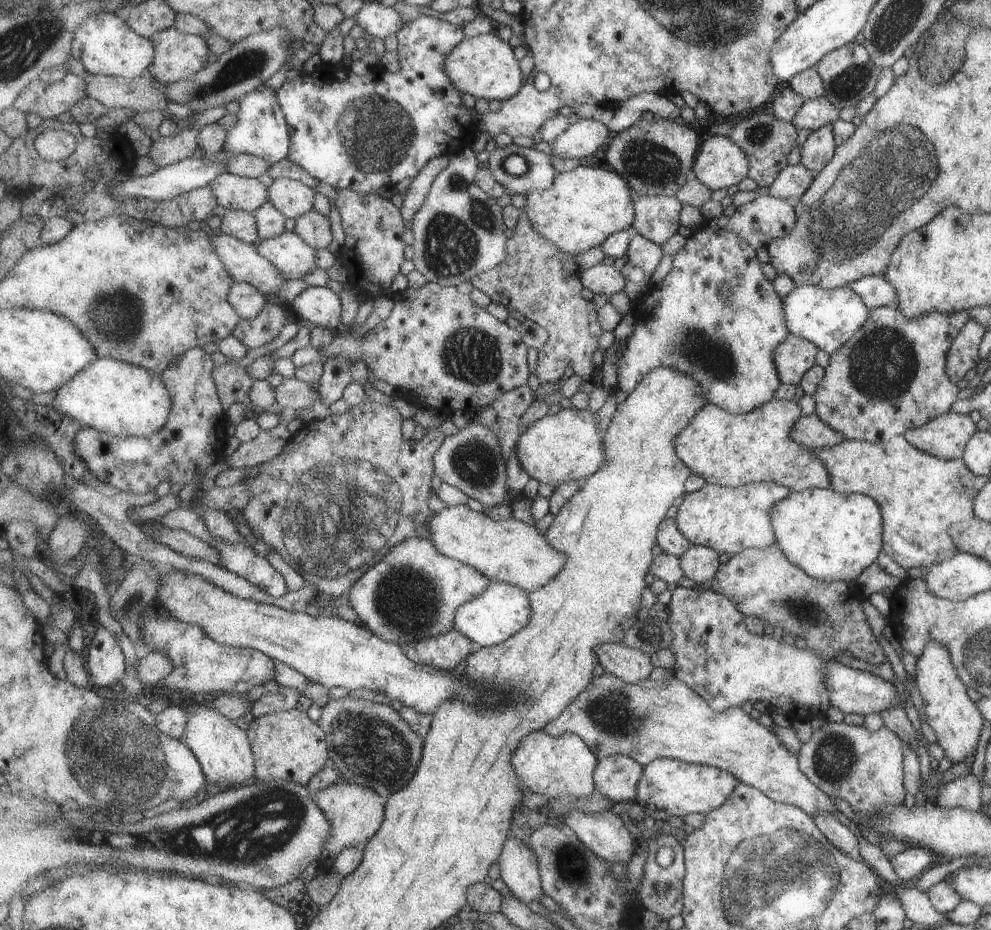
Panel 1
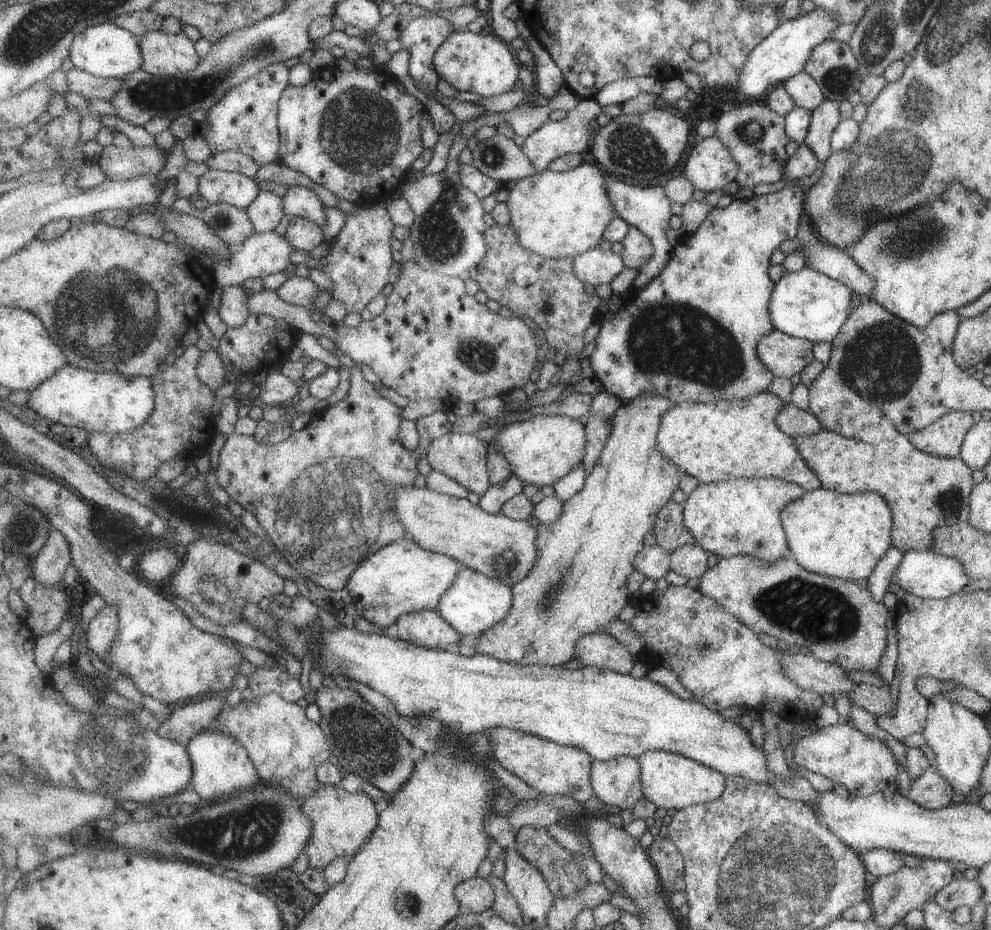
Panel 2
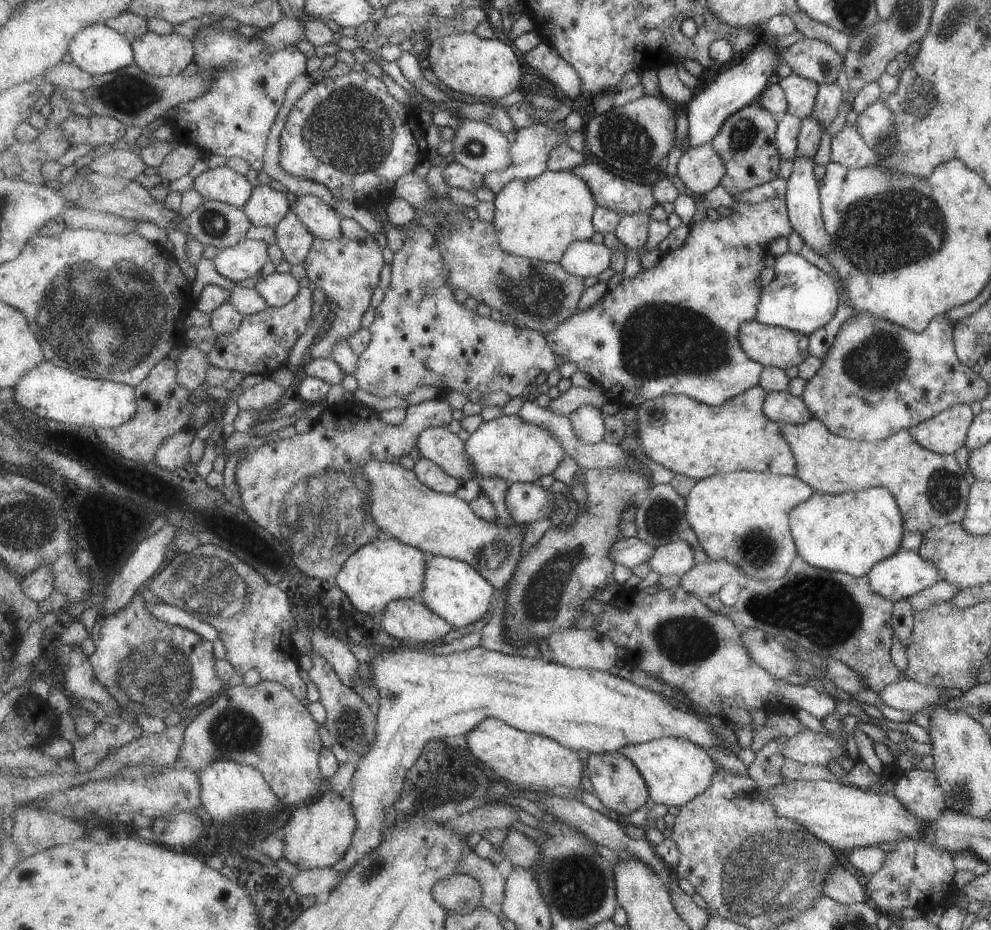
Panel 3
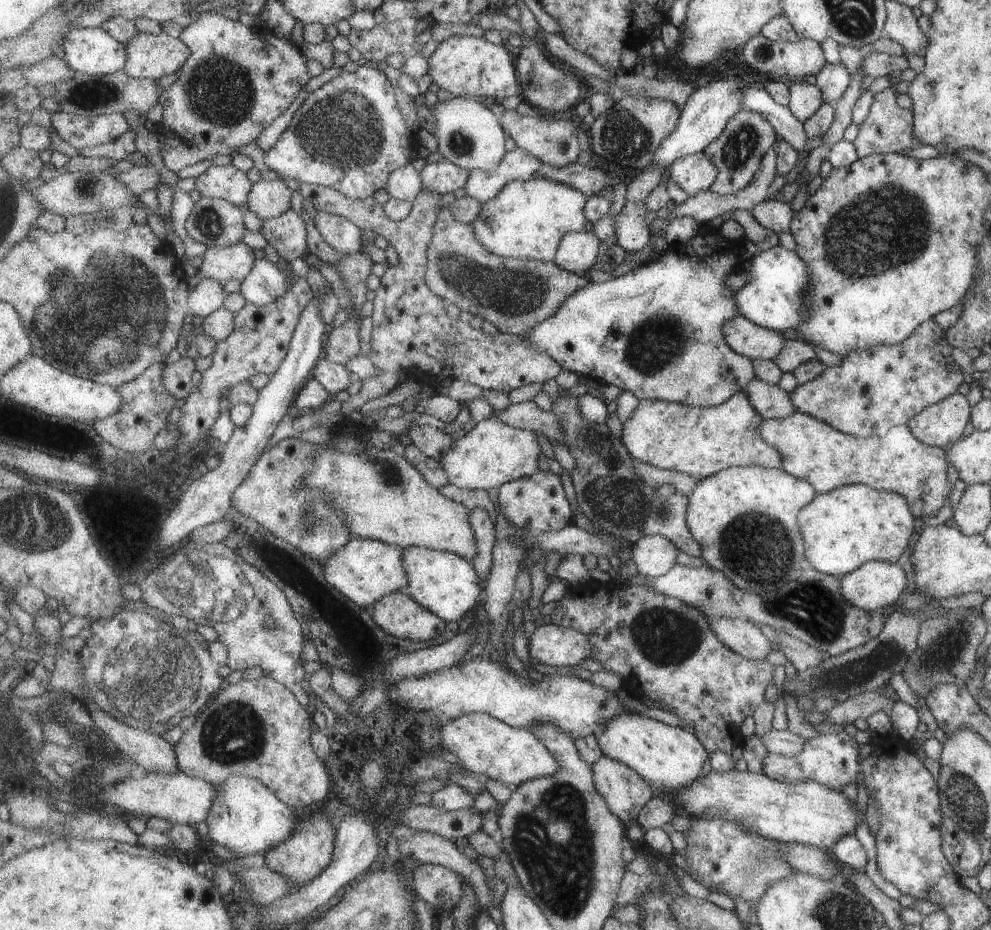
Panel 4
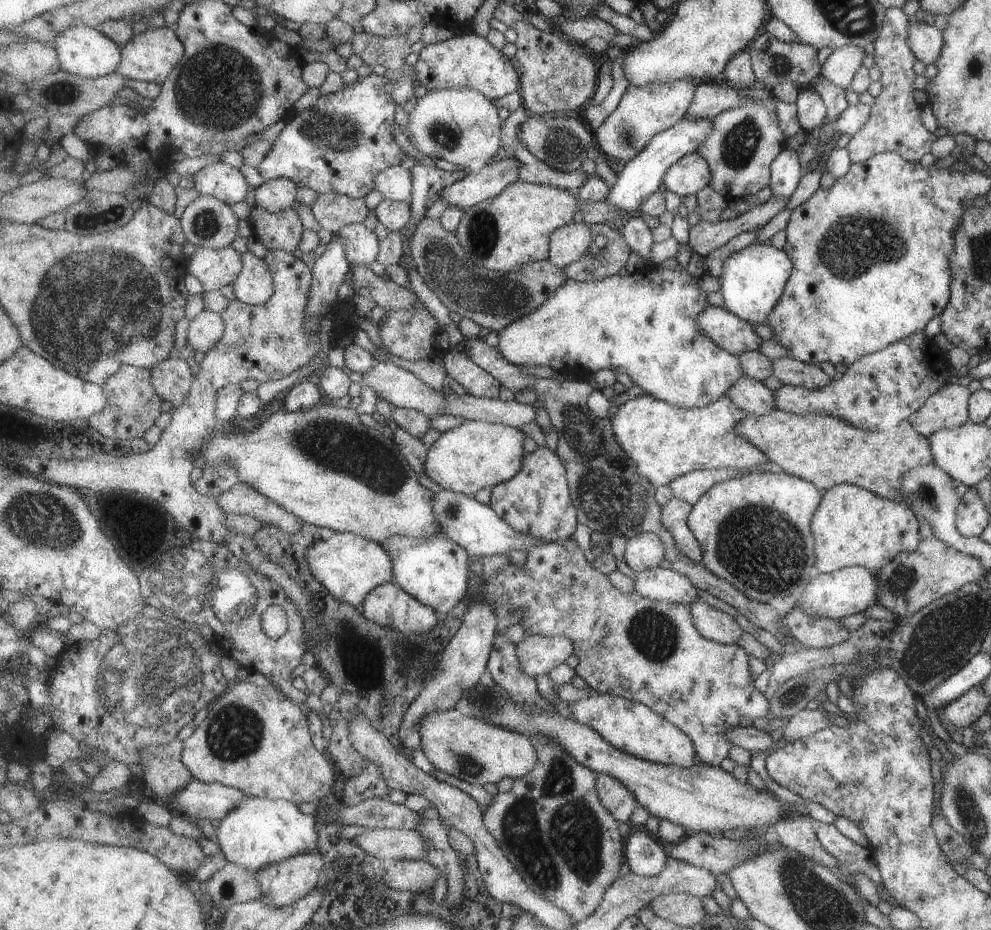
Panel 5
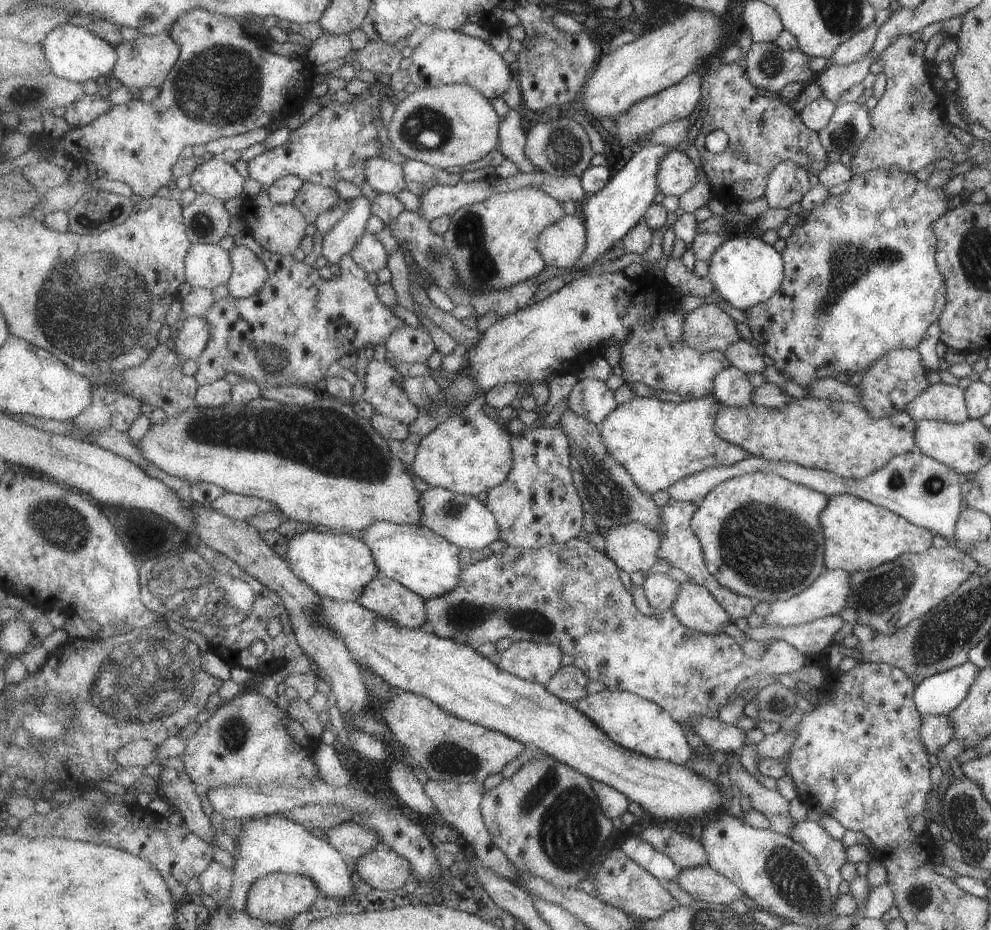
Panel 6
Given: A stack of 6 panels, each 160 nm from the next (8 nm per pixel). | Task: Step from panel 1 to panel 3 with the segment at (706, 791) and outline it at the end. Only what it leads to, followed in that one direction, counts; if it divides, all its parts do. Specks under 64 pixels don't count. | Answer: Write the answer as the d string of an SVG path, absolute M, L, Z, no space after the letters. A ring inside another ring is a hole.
M663 737L646 743L622 748L643 773L649 787L650 798L657 805L678 806L702 795L714 782L718 766L707 751L698 744L679 737Z

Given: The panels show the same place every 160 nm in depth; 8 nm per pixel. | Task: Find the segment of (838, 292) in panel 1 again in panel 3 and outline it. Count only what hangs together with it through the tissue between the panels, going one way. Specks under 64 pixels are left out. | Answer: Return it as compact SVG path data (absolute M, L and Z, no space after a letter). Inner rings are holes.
M786 252L775 257L774 277L762 290L758 321L774 327L810 335L830 322L837 308L837 288L825 272L806 258Z

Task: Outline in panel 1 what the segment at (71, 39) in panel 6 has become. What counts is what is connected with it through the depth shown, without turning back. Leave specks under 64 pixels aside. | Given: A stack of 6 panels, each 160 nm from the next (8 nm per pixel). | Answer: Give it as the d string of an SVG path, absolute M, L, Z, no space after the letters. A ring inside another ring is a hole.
M109 11L88 16L76 28L71 49L71 57L80 60L89 73L126 79L147 72L156 55L156 48L150 37L140 35L118 12Z

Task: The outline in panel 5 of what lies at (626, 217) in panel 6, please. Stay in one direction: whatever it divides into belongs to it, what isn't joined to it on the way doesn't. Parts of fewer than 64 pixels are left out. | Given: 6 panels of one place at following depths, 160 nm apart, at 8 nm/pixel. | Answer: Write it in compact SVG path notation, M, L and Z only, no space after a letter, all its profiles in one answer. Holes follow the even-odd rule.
M685 115L677 124L654 136L634 159L624 165L606 200L622 213L638 211L648 196L659 189L664 189L664 178L667 171L685 155L698 151L699 147L706 142L707 137L714 131L714 120Z

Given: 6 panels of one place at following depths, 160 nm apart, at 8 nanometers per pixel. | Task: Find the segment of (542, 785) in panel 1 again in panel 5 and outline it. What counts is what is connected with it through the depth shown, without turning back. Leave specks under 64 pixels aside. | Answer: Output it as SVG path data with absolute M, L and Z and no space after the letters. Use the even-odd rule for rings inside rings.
M456 709L429 713L422 720L419 732L421 749L437 770L474 785L485 786L487 782L498 785L508 777L521 779L538 764L538 750L529 736Z

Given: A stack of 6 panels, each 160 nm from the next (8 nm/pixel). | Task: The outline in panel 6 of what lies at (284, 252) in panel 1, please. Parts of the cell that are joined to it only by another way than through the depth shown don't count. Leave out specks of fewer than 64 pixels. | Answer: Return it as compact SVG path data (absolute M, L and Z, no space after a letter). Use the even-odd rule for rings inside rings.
M193 243L186 256L186 282L192 288L225 285L234 274L231 251L219 244Z

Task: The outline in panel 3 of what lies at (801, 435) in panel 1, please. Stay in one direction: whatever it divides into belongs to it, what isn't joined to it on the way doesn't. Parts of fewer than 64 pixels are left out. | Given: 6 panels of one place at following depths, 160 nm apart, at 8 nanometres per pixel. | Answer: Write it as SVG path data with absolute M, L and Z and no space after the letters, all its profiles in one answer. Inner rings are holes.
M787 391L768 392L764 411L769 419L780 425L802 425L811 418L809 409L800 397Z

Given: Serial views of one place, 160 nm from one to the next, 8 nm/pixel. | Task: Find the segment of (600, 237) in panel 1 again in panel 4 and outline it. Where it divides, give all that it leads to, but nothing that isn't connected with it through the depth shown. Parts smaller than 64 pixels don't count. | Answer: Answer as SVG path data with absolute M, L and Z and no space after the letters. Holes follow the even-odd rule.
M535 176L531 180L511 181L494 199L487 201L482 213L474 220L476 237L496 255L516 259L555 261L559 247L567 233L585 231L588 196L573 185L547 177Z

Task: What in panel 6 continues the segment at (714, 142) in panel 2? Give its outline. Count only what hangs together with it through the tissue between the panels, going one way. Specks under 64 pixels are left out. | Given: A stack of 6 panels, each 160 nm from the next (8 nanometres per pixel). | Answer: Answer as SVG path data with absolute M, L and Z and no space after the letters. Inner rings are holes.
M673 149L660 160L658 185L665 196L680 197L700 181L699 168L688 153Z

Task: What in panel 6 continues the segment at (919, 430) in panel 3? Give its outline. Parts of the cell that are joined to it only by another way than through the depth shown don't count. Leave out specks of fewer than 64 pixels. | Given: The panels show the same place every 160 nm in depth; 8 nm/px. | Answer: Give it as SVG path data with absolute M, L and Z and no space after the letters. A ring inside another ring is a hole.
M940 381L927 386L904 410L916 423L927 419L962 423L967 420L965 403L959 386Z

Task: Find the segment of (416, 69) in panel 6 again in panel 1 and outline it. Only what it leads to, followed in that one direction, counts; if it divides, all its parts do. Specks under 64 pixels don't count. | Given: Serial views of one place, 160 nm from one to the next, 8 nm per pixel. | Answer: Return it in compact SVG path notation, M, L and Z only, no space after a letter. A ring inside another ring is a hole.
M497 32L471 38L466 36L463 42L449 53L445 66L447 74L460 91L487 101L503 102L514 97L527 80L515 56L515 50L508 41L501 40Z

